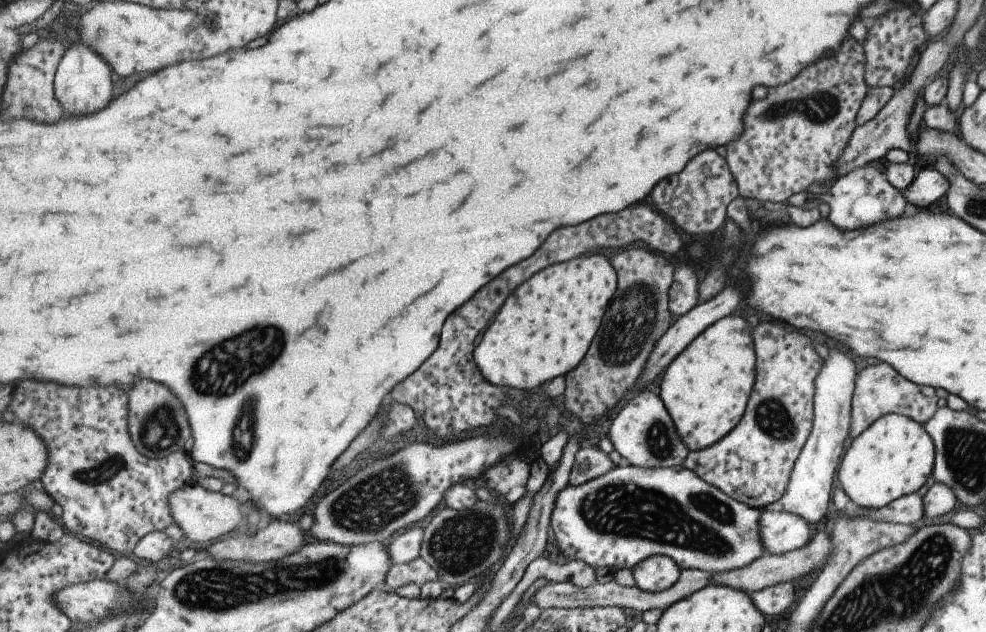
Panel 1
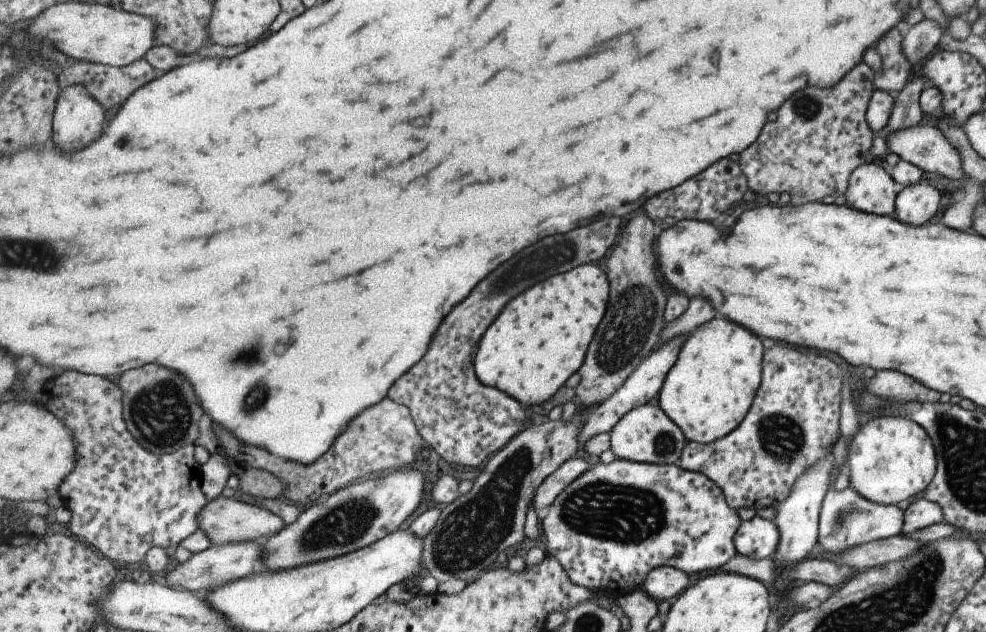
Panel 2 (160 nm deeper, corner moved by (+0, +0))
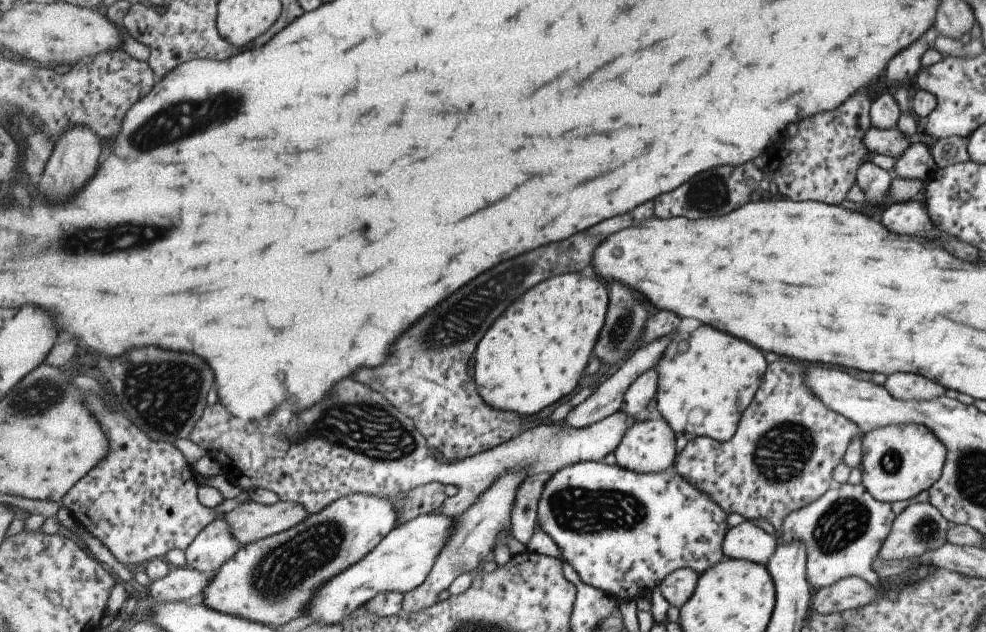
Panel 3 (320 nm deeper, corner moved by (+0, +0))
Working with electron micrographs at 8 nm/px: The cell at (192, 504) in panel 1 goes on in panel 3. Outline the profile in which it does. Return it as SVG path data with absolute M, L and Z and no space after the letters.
M248 500L223 516L231 525L239 546L245 547L294 528L310 513L295 502L280 500L272 506L263 506Z

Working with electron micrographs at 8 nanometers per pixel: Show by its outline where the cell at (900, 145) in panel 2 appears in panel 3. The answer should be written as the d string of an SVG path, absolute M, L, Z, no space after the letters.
M871 126L861 138L861 144L867 148L870 157L879 154L889 156L894 161L909 148L910 142L911 140L905 138L897 127L877 129Z

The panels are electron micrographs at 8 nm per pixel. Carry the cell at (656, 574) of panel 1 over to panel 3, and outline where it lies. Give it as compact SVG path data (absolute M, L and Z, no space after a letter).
M683 568L676 572L671 572L659 584L661 594L669 605L680 610L691 600L691 596L696 592L700 576L691 568Z

